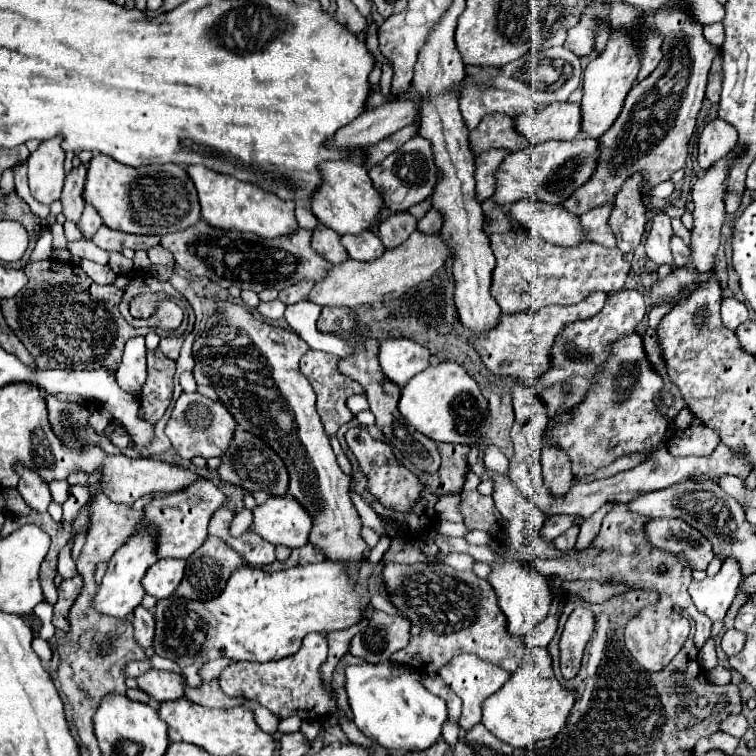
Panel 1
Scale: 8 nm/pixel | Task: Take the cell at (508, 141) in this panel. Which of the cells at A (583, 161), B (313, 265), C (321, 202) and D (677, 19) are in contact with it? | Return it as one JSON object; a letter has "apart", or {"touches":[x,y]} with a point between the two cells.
{"A":{"touches":[519,149]},"B":"apart","C":"apart","D":"apart"}

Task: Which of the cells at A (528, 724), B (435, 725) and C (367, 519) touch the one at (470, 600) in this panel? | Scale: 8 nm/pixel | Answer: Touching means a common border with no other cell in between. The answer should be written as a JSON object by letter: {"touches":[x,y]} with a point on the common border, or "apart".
{"A":{"touches":[520,664]},"B":{"touches":[405,665]},"C":"apart"}

